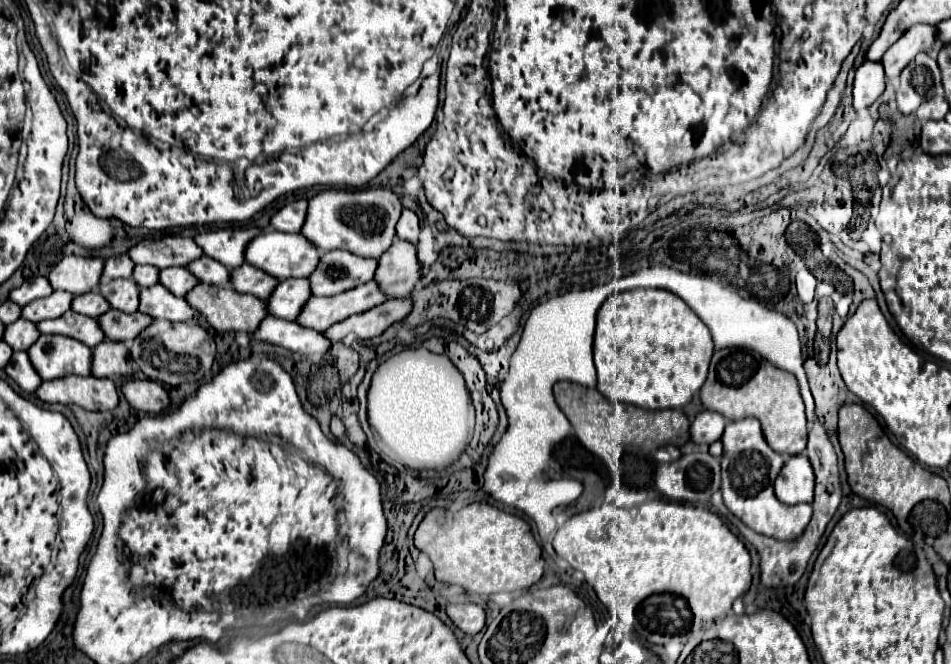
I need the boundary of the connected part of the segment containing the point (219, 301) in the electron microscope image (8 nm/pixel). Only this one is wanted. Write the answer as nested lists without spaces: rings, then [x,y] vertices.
[[[200,283],[200,285],[194,285],[192,291],[188,291],[184,295],[184,299],[216,331],[246,331],[246,333],[254,333],[256,325],[260,325],[260,321],[266,317],[262,299],[256,299],[256,297],[244,295],[244,293],[236,293],[234,289],[230,289],[230,285],[204,285],[204,283]]]

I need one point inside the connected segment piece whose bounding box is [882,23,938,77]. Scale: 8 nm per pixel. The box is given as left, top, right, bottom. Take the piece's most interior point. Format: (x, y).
(919, 38)

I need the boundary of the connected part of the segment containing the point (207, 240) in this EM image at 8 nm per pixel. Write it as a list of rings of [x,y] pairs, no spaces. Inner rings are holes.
[[[218,229],[196,235],[194,241],[204,255],[220,261],[228,269],[236,269],[236,265],[244,263],[248,241],[258,233],[260,229]]]

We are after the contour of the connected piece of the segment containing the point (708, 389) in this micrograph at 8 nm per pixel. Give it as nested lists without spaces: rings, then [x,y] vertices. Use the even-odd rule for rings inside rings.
[[[744,347],[718,349],[712,355],[708,379],[700,389],[704,409],[716,411],[726,419],[756,417],[768,445],[780,455],[800,455],[804,451],[808,431],[804,403],[800,397],[798,381],[792,373],[770,365],[760,353]]]

